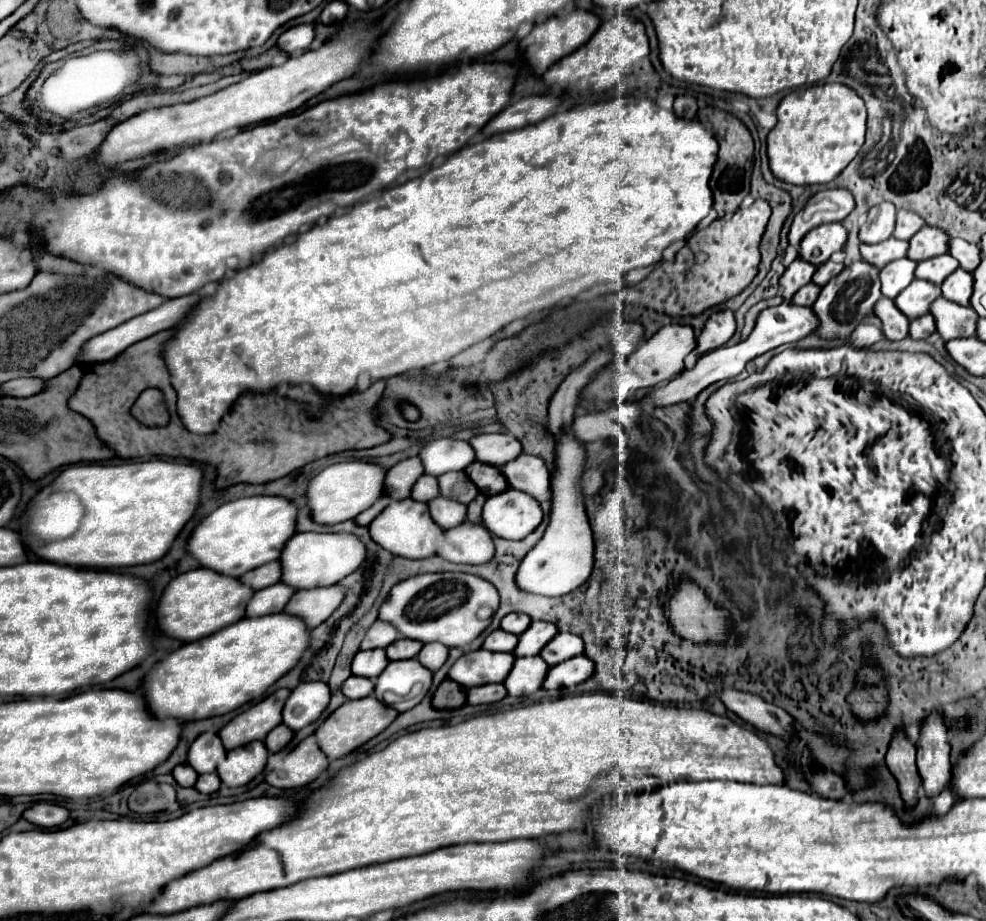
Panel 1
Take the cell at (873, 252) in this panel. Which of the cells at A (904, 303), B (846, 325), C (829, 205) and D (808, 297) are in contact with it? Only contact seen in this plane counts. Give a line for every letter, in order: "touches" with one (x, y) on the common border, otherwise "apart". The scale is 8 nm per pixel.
A: apart
B: touches (870, 263)
C: apart
D: apart

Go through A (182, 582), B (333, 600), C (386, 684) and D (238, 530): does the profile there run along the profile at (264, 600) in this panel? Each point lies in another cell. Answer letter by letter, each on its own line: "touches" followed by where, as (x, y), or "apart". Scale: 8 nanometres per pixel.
A: touches (247, 603)
B: touches (289, 600)
C: apart
D: apart

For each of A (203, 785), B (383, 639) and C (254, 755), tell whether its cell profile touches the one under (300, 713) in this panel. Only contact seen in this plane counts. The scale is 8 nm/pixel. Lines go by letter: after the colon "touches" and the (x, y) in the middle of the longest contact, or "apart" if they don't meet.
A: apart
B: apart
C: apart

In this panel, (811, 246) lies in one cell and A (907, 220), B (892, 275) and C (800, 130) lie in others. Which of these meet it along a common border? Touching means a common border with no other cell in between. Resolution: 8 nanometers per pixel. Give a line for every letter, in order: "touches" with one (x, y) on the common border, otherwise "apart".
A: apart
B: apart
C: apart

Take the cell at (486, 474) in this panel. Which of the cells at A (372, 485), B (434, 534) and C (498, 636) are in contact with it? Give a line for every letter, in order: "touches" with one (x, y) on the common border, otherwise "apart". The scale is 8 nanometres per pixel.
A: apart
B: apart
C: apart

